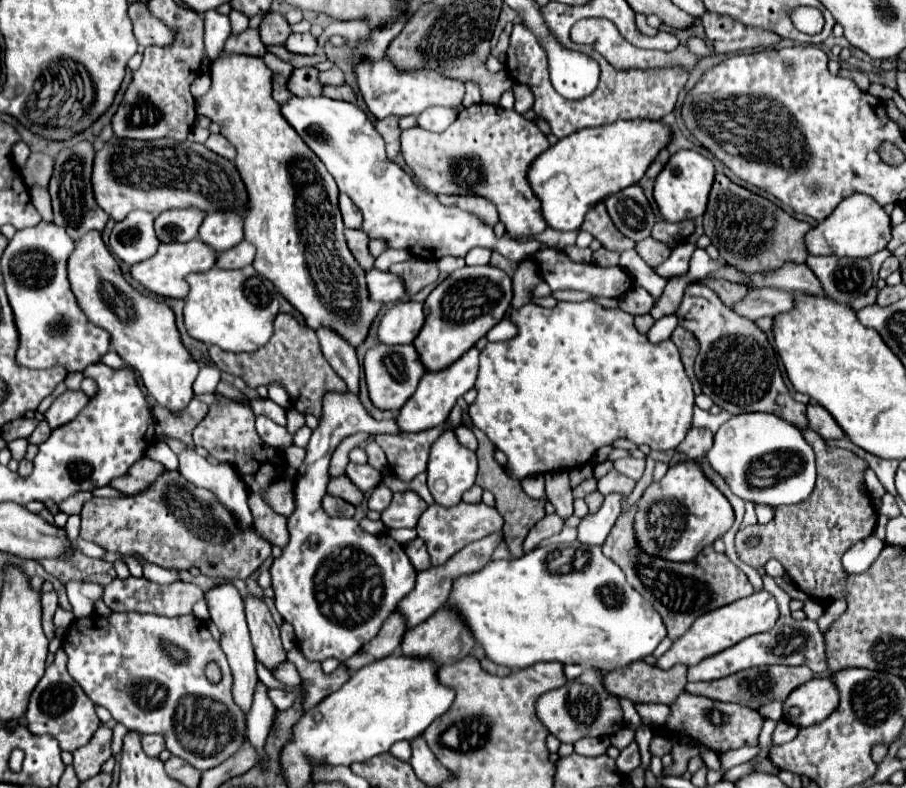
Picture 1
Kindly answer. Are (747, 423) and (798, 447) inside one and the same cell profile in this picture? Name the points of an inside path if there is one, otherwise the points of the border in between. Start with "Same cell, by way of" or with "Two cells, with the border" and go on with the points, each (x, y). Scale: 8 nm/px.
Same cell, by way of (773, 440)

